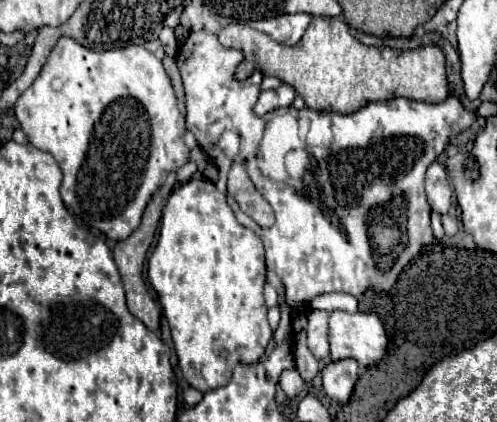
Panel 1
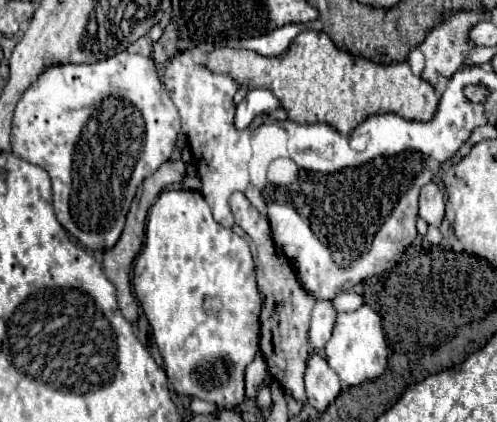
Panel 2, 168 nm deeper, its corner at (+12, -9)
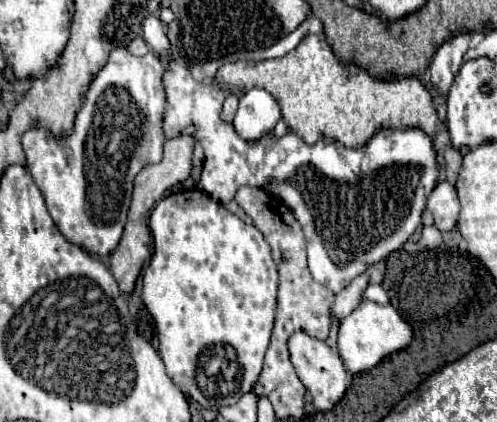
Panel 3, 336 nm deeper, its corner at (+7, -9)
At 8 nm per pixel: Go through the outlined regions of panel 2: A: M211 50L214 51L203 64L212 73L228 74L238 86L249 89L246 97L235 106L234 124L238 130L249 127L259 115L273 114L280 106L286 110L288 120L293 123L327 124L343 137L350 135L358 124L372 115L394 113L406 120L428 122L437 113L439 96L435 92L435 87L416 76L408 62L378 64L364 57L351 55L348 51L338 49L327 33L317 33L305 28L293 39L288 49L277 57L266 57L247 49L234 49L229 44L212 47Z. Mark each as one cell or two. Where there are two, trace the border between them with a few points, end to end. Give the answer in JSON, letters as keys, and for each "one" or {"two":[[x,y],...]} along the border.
{"A":{"two":[[249,90],[251,88],[267,88],[281,105]]}}

